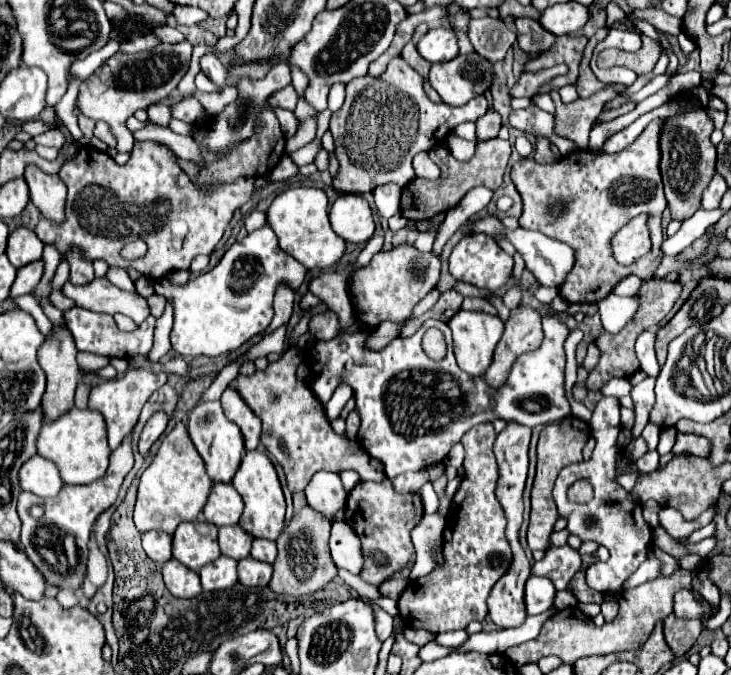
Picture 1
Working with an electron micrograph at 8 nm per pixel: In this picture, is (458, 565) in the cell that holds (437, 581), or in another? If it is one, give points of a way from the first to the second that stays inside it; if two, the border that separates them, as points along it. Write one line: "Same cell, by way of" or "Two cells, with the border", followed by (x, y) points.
Same cell, by way of (447, 570)

